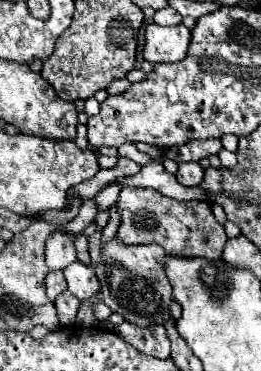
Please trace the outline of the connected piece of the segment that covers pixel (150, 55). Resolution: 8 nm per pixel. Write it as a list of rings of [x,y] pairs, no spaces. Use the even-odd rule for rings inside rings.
[[[149,23],[145,31],[147,43],[143,49],[143,59],[149,63],[177,63],[187,55],[191,31],[179,23],[173,27],[161,27]]]

